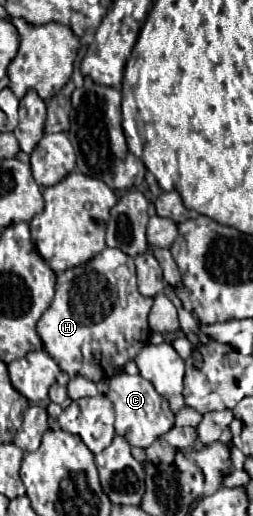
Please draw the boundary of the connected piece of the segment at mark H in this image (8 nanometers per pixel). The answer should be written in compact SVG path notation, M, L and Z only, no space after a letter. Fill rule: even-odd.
M106 247L102 253L92 257L88 263L72 267L58 275L56 281L56 295L52 299L52 305L44 311L44 315L38 321L38 335L46 347L46 351L52 355L52 359L58 363L62 371L66 371L70 377L84 375L92 381L104 381L110 379L120 365L132 361L142 347L150 339L150 327L148 327L148 313L152 307L152 299L138 293L136 287L136 275L134 275L134 259L122 253L120 249ZM126 267L128 277L118 281L118 269Z

